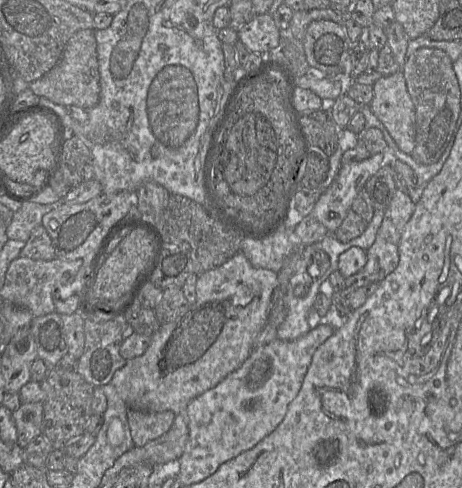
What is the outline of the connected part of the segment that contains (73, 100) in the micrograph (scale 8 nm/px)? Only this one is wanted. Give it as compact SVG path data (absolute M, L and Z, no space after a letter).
M94 29L76 32L67 42L59 62L43 77L29 84L39 96L61 106L78 106L89 110L100 99L100 73Z

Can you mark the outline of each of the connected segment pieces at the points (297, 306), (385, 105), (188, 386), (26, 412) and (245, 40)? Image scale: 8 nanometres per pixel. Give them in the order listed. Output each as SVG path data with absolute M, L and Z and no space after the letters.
M375 210L373 218L368 223L363 234L347 243L339 241L333 233L328 233L321 241L300 249L300 259L298 260L294 274L289 280L285 294L286 317L278 328L278 339L292 341L310 331L308 314L312 309L317 294L328 289L327 279L332 272L338 270L339 256L351 247L359 247L365 251L368 250L375 241L377 231L383 221L384 211Z
M402 71L383 76L373 85L370 108L401 151L411 154L415 146L415 106Z
M242 251L237 252L224 264L198 275L196 283L196 302L191 304L187 312L177 317L174 321L167 324L162 324L153 334L151 344L142 355L127 360L123 367L115 371L111 379L111 383L116 388L121 399L125 402L128 408L134 410L146 412L173 411L175 414L179 414L181 411L186 411L186 407L191 400L201 395L205 391L215 387L228 374L237 370L249 357L254 349L256 337L259 335L268 320L272 304L272 294L277 285L278 274L276 272L253 266Z
M43 402L21 403L19 408L12 411L17 430L17 444L21 448L25 448L35 437L42 434L43 423Z
M269 13L255 15L237 33L238 40L256 54L266 54L280 43L280 28Z

